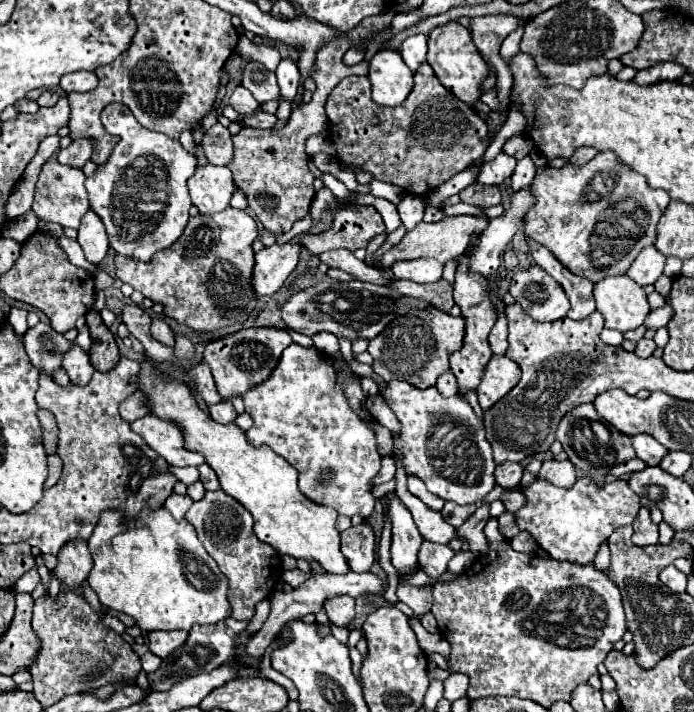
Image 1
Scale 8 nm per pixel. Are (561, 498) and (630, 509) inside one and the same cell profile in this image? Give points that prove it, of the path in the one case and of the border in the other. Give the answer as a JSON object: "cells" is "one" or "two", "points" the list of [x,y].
{"cells":"one","points":[[592,518]]}

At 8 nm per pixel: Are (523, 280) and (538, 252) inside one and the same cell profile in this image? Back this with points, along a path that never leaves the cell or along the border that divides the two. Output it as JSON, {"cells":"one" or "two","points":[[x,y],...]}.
{"cells":"two","points":[[537,264],[548,275],[551,275],[566,292],[570,302],[567,316]]}

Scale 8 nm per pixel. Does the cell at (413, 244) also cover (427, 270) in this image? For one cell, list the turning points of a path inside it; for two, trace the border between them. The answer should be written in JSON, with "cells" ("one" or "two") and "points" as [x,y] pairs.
{"cells":"two","points":[[389,270],[389,268],[396,261],[401,260],[416,260],[424,258],[433,259],[444,264]]}

